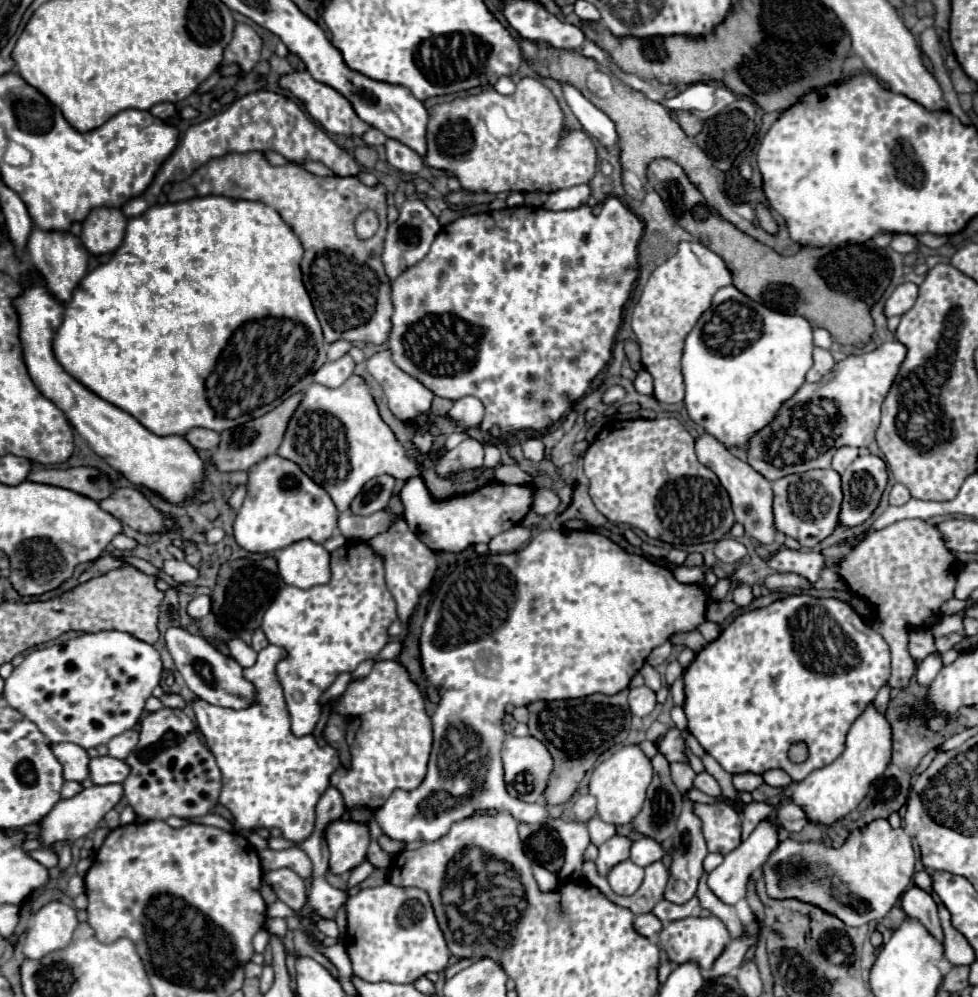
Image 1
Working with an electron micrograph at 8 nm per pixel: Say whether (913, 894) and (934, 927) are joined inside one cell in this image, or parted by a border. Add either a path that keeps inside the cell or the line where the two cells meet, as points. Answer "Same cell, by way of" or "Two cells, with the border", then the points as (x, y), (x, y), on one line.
Same cell, by way of (930, 926)

